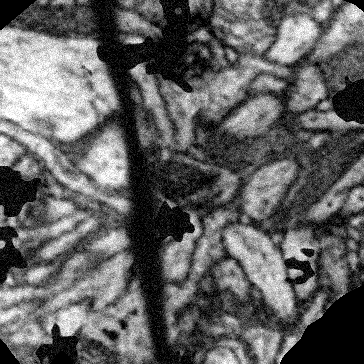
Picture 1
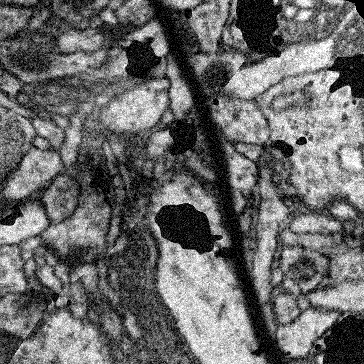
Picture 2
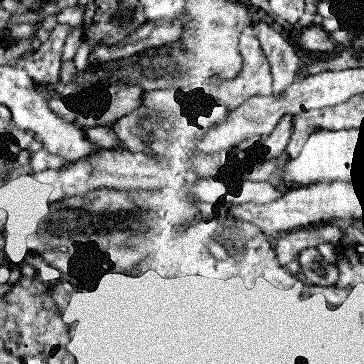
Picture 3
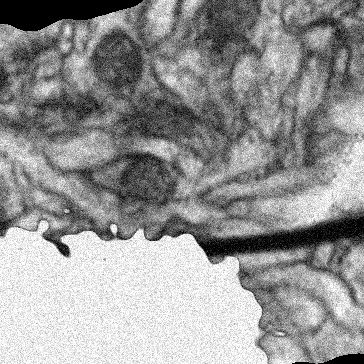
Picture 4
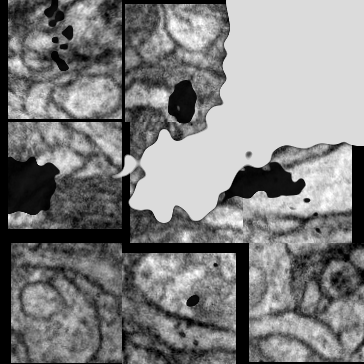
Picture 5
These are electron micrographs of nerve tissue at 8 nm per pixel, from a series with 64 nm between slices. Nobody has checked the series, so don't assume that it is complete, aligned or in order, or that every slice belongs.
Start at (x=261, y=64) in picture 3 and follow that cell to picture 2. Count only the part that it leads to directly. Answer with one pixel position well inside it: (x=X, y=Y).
(x=240, y=121)

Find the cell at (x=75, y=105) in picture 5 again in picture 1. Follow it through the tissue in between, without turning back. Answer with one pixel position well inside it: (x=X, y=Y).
(x=261, y=191)

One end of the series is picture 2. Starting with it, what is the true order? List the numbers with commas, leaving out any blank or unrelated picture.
2, 1, 3, 4, 5

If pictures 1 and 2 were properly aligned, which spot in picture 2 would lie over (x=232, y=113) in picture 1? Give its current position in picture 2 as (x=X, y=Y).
(x=94, y=195)

